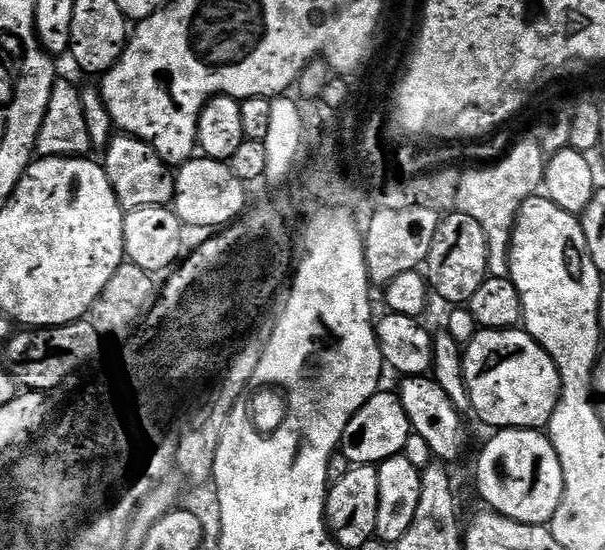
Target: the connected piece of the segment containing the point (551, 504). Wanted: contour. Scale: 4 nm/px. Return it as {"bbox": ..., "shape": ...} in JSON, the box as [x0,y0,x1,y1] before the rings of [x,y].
{"bbox":[478,428,565,525],"shape":[[[503,428],[495,431],[494,436],[482,448],[478,456],[478,492],[487,509],[499,512],[510,520],[525,524],[549,525],[562,504],[565,494],[564,472],[561,469],[560,458],[553,449],[547,433],[532,428]]]}

